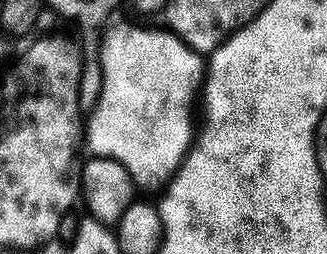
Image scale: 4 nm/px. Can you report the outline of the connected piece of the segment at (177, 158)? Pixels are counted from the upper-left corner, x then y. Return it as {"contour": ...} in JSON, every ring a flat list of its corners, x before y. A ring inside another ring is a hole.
{"contour":[[131,23,116,24,103,33,104,41,100,44,100,97,92,108,92,117,86,120,86,148,92,156,105,156,126,166,137,189,160,190,171,180,193,143,192,99,195,96,197,99,201,91,206,64,201,53,183,44,171,32]]}

